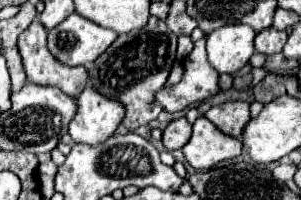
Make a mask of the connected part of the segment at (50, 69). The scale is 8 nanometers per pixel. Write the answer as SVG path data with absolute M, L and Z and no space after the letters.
M34 21L18 37L20 55L30 83L36 85L56 85L66 95L78 97L88 81L86 67L66 67L54 59L46 47L46 29L40 21Z

